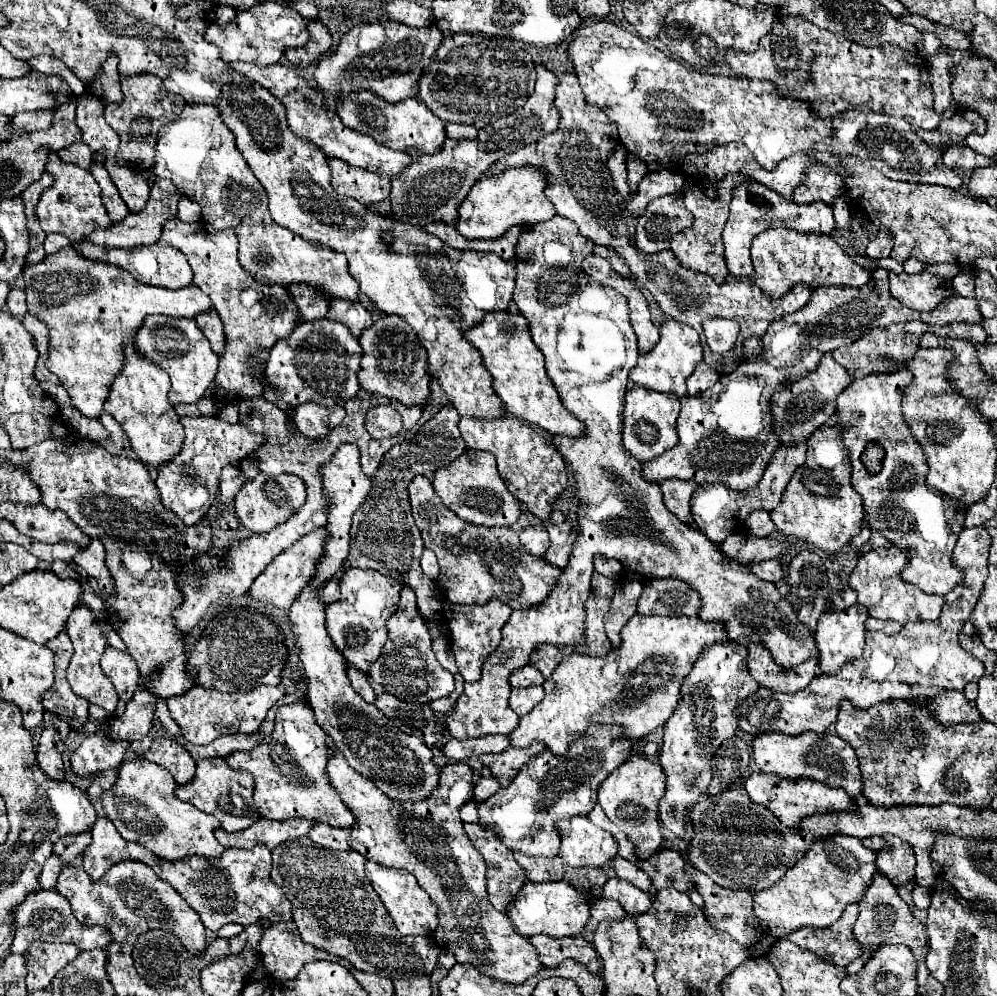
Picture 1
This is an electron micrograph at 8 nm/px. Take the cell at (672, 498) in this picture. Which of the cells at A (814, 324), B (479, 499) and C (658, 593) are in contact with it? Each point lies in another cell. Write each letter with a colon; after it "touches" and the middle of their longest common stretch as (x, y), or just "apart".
A: touches (679, 479)
B: apart
C: apart

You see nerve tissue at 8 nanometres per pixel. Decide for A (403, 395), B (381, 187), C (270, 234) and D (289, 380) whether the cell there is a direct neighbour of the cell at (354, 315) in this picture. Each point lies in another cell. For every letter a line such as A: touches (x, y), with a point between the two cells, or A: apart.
A: touches (365, 329)
B: apart
C: touches (345, 299)
D: touches (344, 324)

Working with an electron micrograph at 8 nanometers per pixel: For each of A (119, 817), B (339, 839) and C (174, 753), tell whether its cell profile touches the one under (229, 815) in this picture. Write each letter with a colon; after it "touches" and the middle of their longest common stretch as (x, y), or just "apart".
A: touches (196, 806)
B: apart
C: touches (192, 777)

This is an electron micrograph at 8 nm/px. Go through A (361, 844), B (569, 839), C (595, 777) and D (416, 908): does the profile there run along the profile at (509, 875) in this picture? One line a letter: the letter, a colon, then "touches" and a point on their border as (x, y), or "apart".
A: touches (486, 869)
B: apart
C: touches (496, 836)
D: apart

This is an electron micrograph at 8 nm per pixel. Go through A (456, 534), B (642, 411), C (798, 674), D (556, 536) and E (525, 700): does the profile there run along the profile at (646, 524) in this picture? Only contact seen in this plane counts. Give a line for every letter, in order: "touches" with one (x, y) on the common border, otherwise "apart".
A: touches (544, 599)
B: touches (622, 429)
C: touches (775, 660)
D: touches (571, 546)
E: touches (509, 704)

